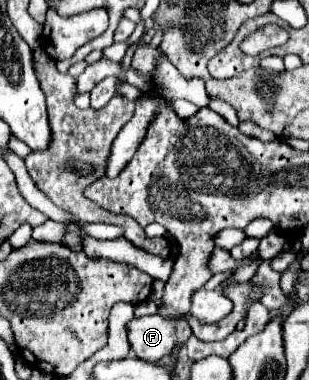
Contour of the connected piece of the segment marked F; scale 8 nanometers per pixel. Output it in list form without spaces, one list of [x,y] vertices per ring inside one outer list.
[[[160,314],[134,318],[128,324],[128,342],[132,352],[146,362],[160,362],[176,346],[190,338],[188,322],[182,318],[164,318]]]

